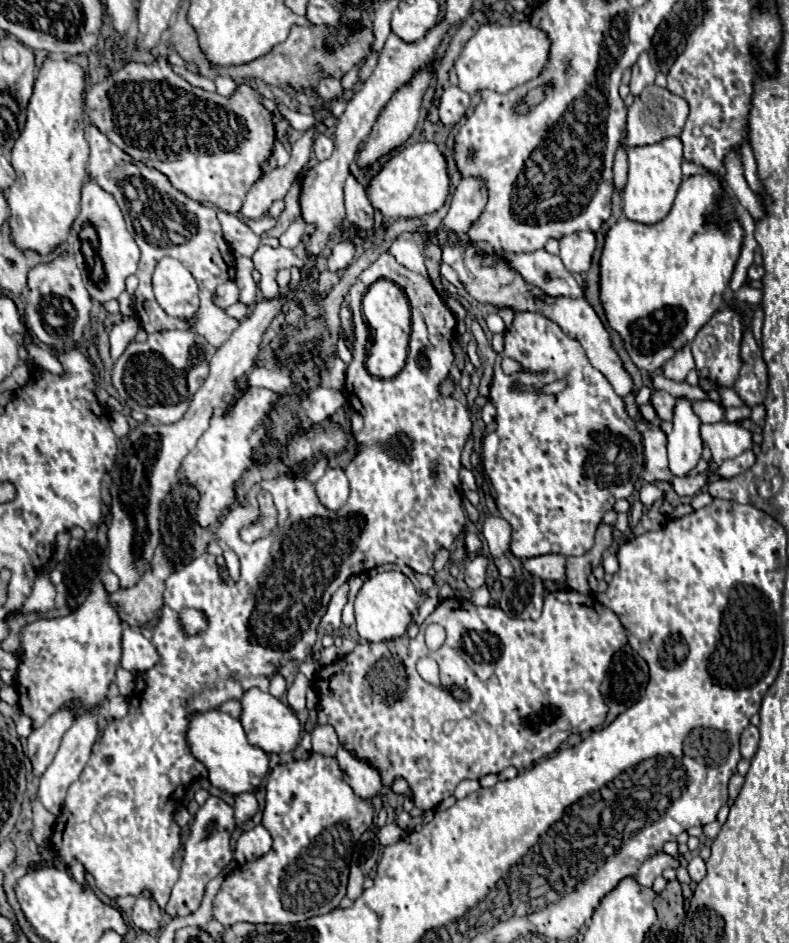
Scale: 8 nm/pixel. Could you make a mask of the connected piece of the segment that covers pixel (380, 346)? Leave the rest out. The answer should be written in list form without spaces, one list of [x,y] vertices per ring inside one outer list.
[[[376,280],[364,300],[362,300],[362,312],[368,322],[368,326],[374,330],[372,346],[368,350],[368,372],[382,376],[382,378],[392,378],[404,368],[406,360],[406,348],[408,348],[408,336],[410,336],[410,304],[406,294],[402,292],[400,286],[396,286],[392,280]]]

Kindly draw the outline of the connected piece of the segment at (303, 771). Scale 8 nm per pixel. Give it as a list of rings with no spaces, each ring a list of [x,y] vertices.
[[[312,752],[304,760],[288,760],[278,764],[266,784],[266,808],[262,826],[270,832],[274,844],[268,854],[250,862],[244,868],[228,874],[214,898],[214,918],[224,926],[232,926],[238,922],[250,924],[294,924],[308,920],[312,916],[322,916],[340,906],[340,900],[346,896],[346,884],[350,874],[352,848],[360,840],[360,836],[374,822],[374,806],[370,800],[360,800],[344,784],[344,776],[340,776],[340,766],[334,756],[320,756]]]

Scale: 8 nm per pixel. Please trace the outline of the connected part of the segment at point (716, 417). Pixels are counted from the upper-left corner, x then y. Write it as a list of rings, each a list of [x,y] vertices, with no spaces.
[[[710,400],[694,402],[694,412],[702,420],[702,424],[716,424],[724,420],[724,410],[716,402],[710,402]]]

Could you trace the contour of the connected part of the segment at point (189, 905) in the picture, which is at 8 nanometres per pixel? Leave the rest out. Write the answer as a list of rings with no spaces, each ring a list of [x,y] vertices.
[[[210,796],[200,810],[196,812],[196,816],[190,822],[190,834],[188,840],[184,844],[184,858],[182,858],[182,868],[180,868],[180,878],[172,888],[172,896],[166,904],[166,912],[174,918],[174,916],[186,916],[192,914],[204,896],[204,888],[206,884],[216,878],[232,860],[232,848],[230,848],[230,838],[234,832],[236,824],[234,824],[234,810],[220,798]]]

